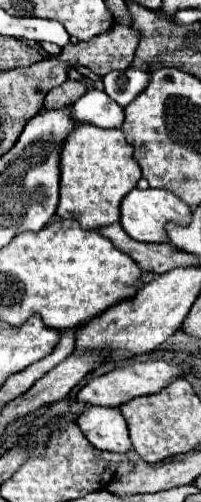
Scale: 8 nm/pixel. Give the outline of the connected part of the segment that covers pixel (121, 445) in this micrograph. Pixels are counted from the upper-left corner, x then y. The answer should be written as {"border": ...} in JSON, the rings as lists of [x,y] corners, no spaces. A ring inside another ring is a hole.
{"border":[[[87,406],[77,416],[75,422],[95,448],[111,450],[111,452],[131,450],[127,422],[119,412],[119,408]]]}

